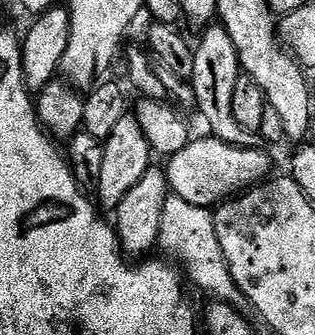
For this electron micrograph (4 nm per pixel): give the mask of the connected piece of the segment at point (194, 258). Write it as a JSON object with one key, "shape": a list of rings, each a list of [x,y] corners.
{"shape":[[[168,195],[165,210],[161,214],[158,247],[164,248],[168,257],[176,256],[171,258],[182,266],[186,279],[190,283],[192,280],[205,295],[212,296],[212,301],[228,304],[248,318],[255,316],[253,302],[249,302],[249,298],[241,294],[237,282],[233,282],[233,274],[229,274],[229,262],[225,262],[225,254],[221,254],[221,242],[217,242],[212,209],[193,206],[193,202],[185,202],[185,198]]]}

